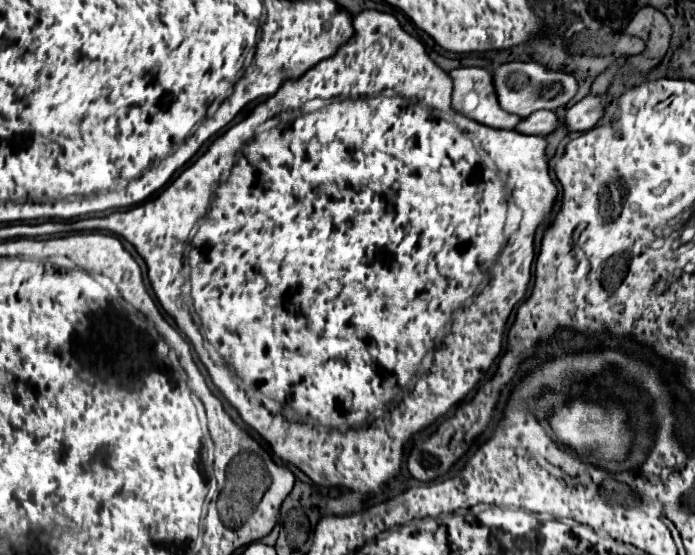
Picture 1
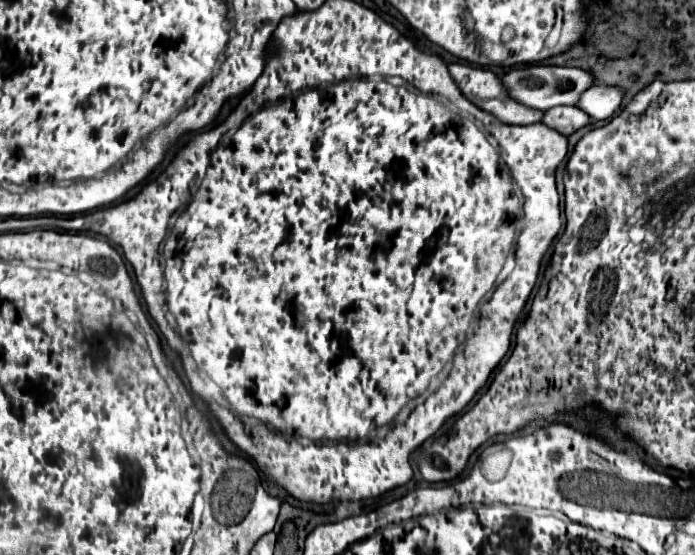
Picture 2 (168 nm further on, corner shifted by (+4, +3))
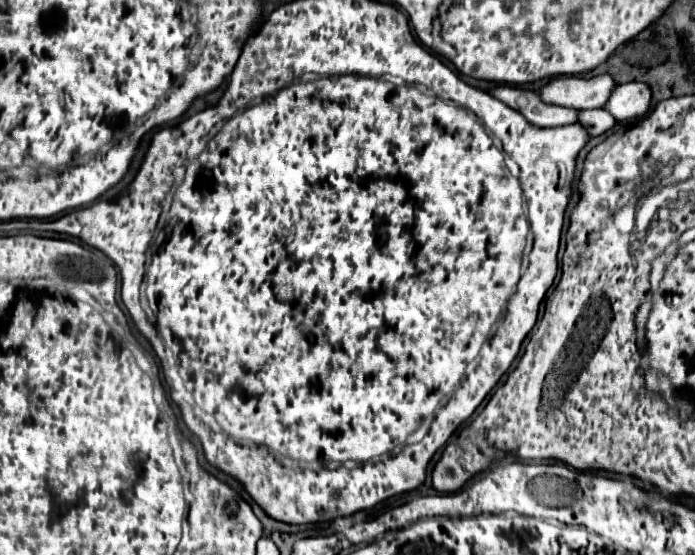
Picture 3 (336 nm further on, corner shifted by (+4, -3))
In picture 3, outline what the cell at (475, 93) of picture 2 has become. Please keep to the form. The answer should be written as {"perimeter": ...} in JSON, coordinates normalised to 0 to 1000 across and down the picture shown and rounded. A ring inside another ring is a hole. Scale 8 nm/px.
{"perimeter":[[[722,153],[705,168],[731,193],[748,200],[765,225],[774,229],[809,229],[832,218],[832,200],[823,200],[817,193],[794,193],[791,186],[783,186],[771,164]]]}

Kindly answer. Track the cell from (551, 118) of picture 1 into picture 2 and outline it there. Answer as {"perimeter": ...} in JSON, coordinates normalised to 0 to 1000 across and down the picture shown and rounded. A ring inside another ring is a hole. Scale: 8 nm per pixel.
{"perimeter":[[[794,193],[783,204],[780,222],[817,247],[820,240],[846,225],[849,211],[840,200],[835,200],[832,193]]]}

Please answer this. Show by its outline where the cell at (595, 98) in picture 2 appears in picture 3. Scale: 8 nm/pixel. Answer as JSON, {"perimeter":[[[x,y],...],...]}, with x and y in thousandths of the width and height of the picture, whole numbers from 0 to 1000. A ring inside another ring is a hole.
{"perimeter":[[[901,150],[889,153],[869,196],[875,196],[889,218],[904,218],[904,214],[918,214],[932,204],[938,182],[938,164],[929,150]]]}

